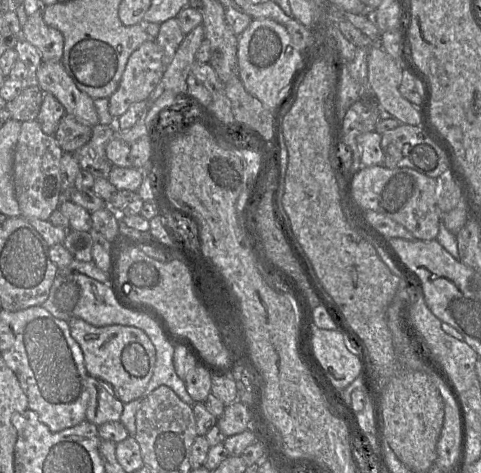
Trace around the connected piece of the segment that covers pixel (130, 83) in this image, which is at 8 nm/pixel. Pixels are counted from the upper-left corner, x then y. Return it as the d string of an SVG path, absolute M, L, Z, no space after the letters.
M149 38L130 55L118 88L109 97L110 114L118 118L132 103L147 100L164 71L162 49L155 38Z

